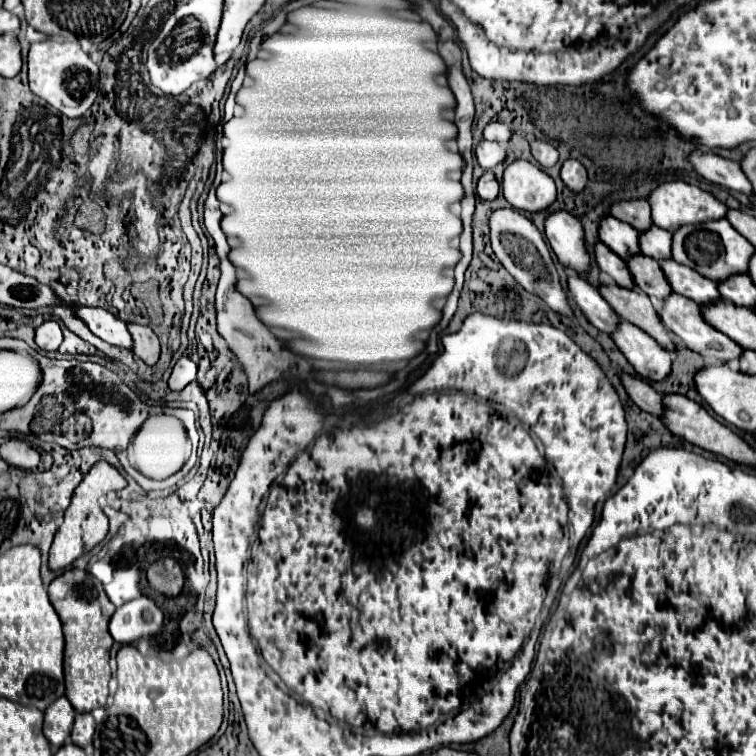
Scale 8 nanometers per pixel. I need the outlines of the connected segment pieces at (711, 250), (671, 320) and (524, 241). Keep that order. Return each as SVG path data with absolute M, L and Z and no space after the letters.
M727 219L703 221L703 225L681 225L679 229L675 229L671 245L671 253L677 263L695 269L715 283L727 279L733 273L747 273L747 261L753 251L755 247L745 237L741 237Z
M671 293L663 299L663 309L659 311L659 317L669 331L673 331L691 351L703 355L707 361L731 361L737 359L743 351L735 341L707 325L701 317L701 307L695 305L695 301L687 301L687 297L679 297L679 293Z
M503 207L503 209L495 209L491 213L489 231L491 231L493 253L503 263L503 267L517 279L517 283L521 287L525 287L529 293L541 297L553 311L573 317L573 313L571 313L571 309L567 305L565 291L563 291L563 287L559 283L559 273L557 273L555 263L553 263L553 259L549 255L547 243L545 243L543 235L537 231L537 227L523 213L519 213L517 209Z

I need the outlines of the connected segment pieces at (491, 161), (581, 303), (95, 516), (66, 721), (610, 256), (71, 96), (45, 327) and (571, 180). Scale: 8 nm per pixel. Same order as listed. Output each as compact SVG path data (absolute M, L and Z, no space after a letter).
M481 141L477 147L475 147L475 157L479 161L479 165L487 171L487 169L493 169L497 163L501 163L505 159L505 147L495 143L495 141Z
M569 273L567 289L591 325L605 333L611 333L615 329L615 325L619 323L619 315L609 307L609 303L599 295L593 285L589 285L583 277Z
M99 461L91 467L91 471L77 485L71 505L65 511L65 521L55 533L55 539L53 539L53 545L49 551L49 569L51 571L59 571L59 569L71 565L75 559L79 559L83 553L91 551L97 543L101 543L105 539L109 525L107 525L107 515L99 507L99 497L107 495L109 491L119 491L125 485L127 485L127 481L123 479L123 475L107 461Z
M59 697L45 709L45 723L43 723L43 735L49 739L53 749L59 749L63 741L69 737L73 727L73 707L67 701L67 697Z
M603 241L595 243L595 261L597 261L599 269L605 271L607 275L611 275L617 285L633 287L633 279L631 279L631 275L627 271L625 261L617 253L613 253Z
M39 41L31 43L29 55L29 87L31 91L45 99L51 107L65 113L67 117L83 117L85 111L93 105L99 93L99 69L81 49L79 43L59 43L59 41Z
M45 321L43 325L37 327L37 333L35 333L35 343L39 345L39 349L43 351L57 351L59 345L63 341L63 333L61 333L61 327L57 321Z
M567 159L561 167L561 179L573 191L581 191L587 185L587 171L577 159Z

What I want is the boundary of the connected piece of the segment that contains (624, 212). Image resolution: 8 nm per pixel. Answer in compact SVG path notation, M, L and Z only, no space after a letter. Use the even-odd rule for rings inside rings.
M625 199L625 201L615 201L611 205L611 215L617 217L619 221L629 223L637 231L645 231L651 227L651 209L645 199Z

